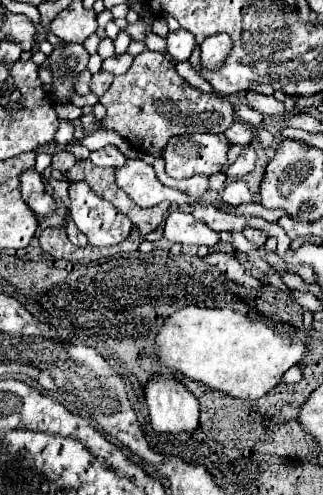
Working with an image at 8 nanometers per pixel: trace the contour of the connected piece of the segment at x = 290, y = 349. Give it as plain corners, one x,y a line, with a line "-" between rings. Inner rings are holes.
186,306
174,312
156,338
160,364
182,372
192,380
204,382
214,390
222,390
234,398
260,398
282,382
288,368
306,356
306,344
300,332
288,324
282,330
268,326
230,308
198,308

